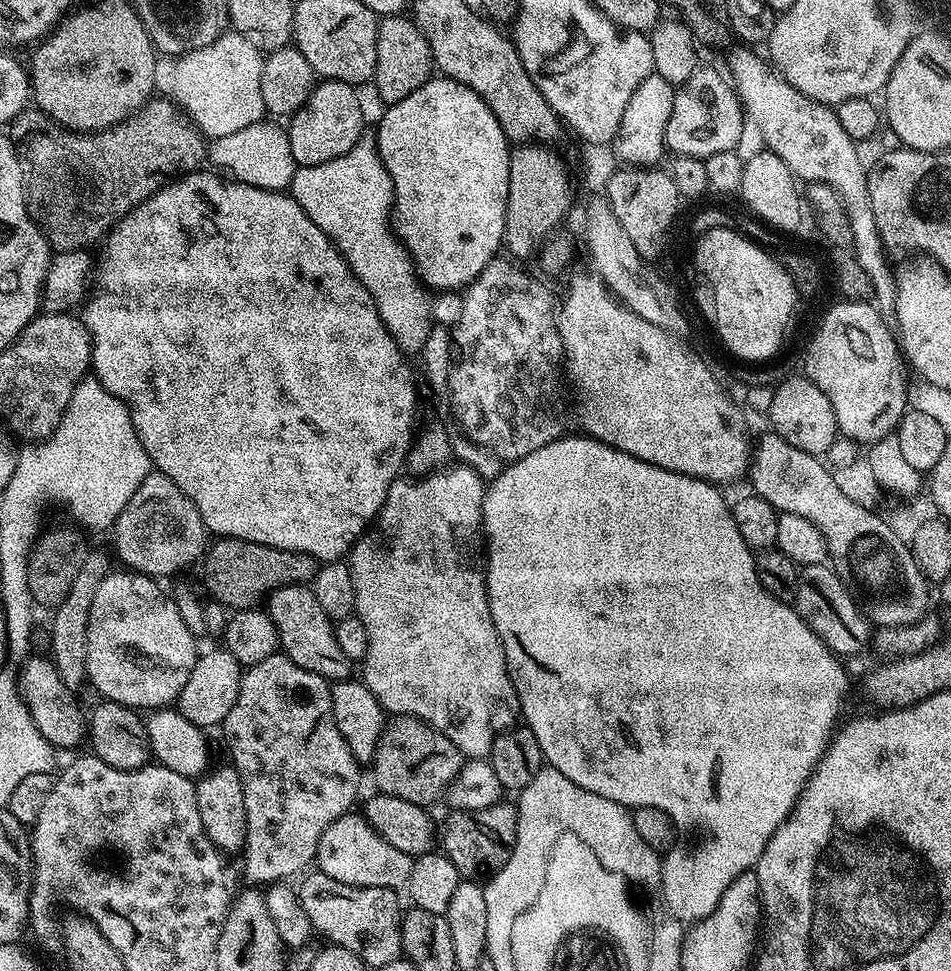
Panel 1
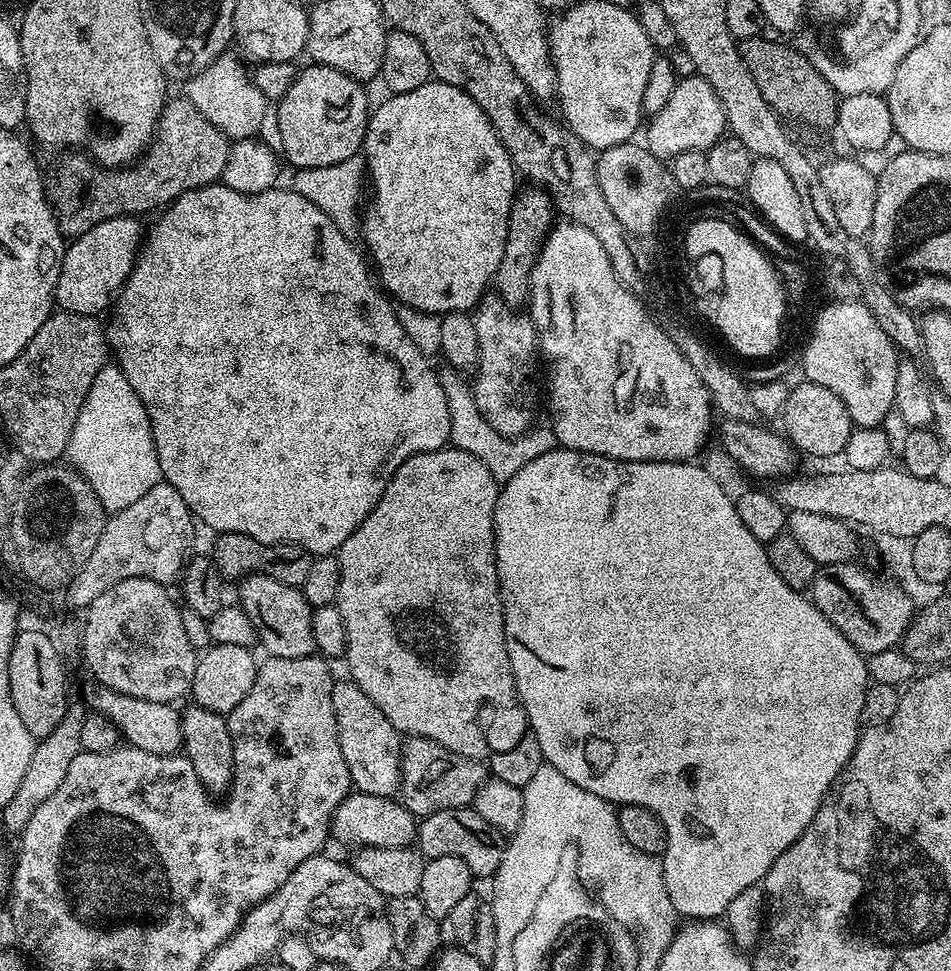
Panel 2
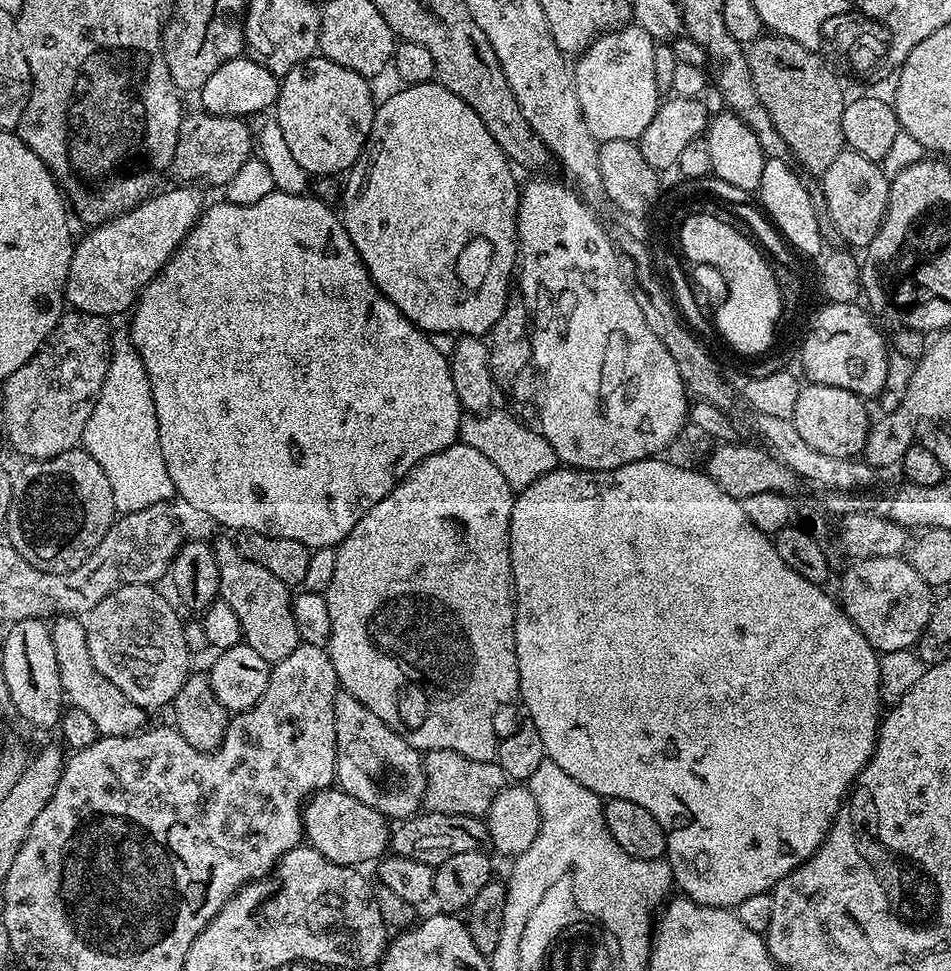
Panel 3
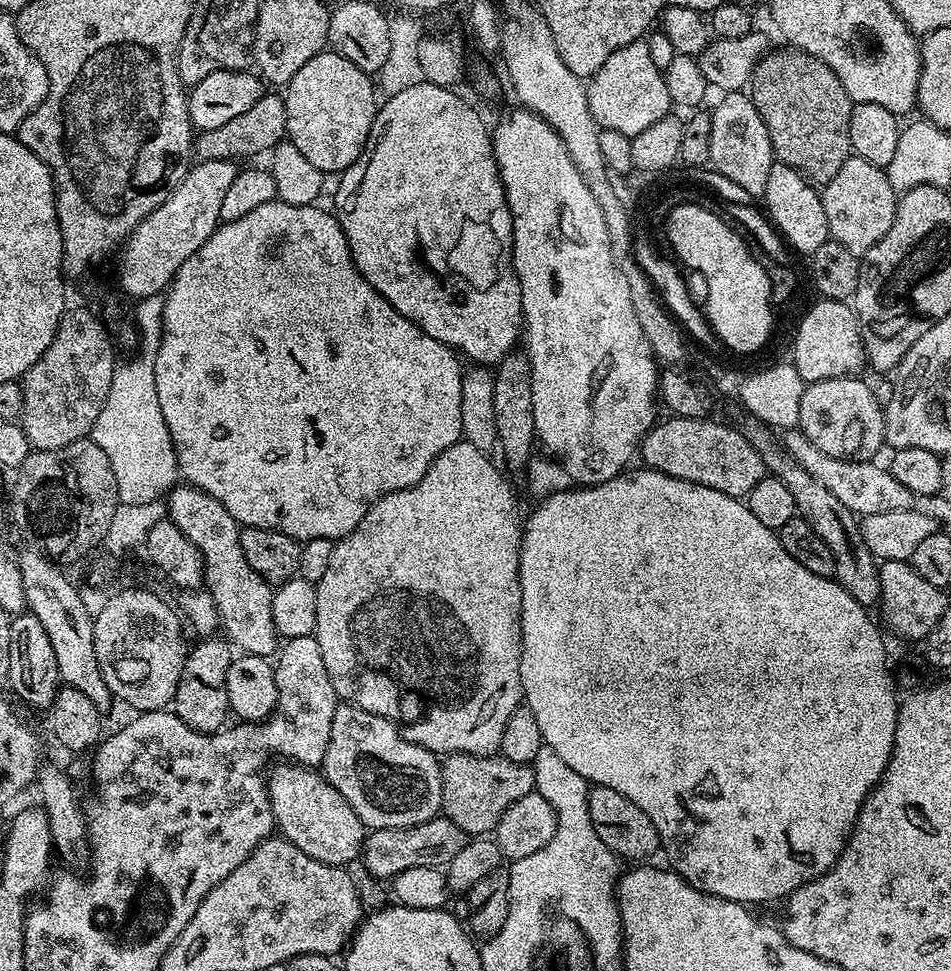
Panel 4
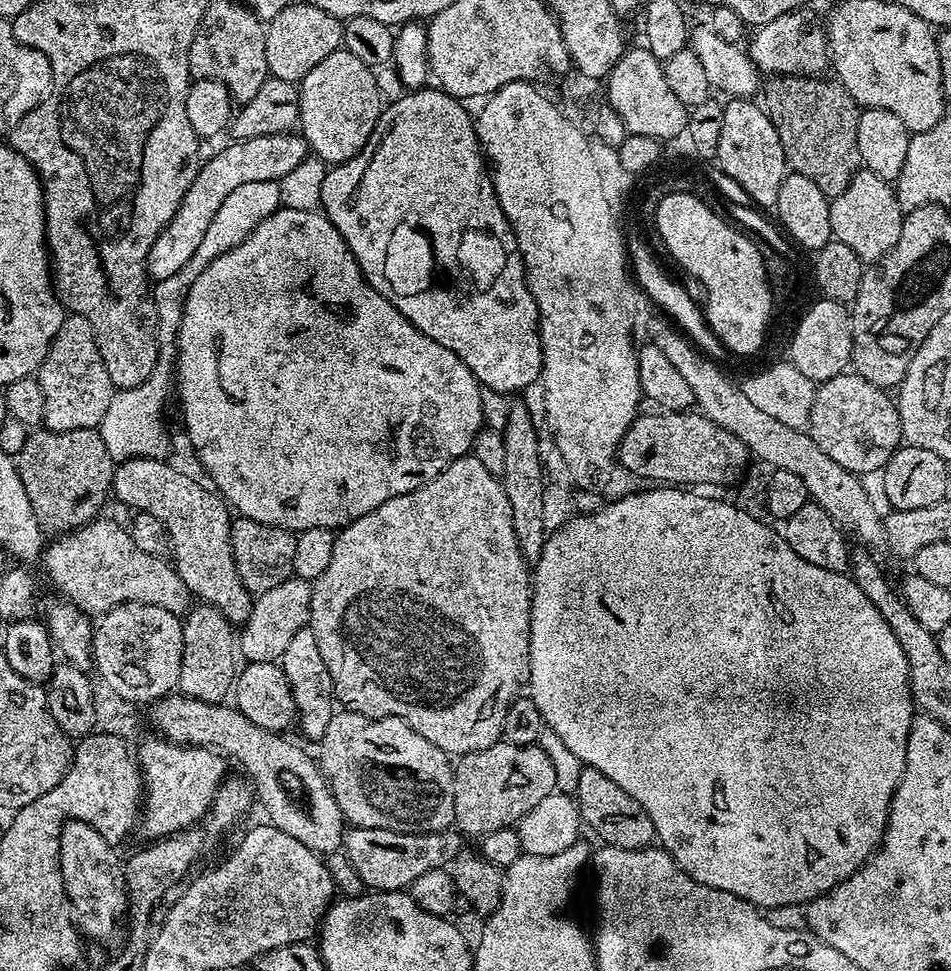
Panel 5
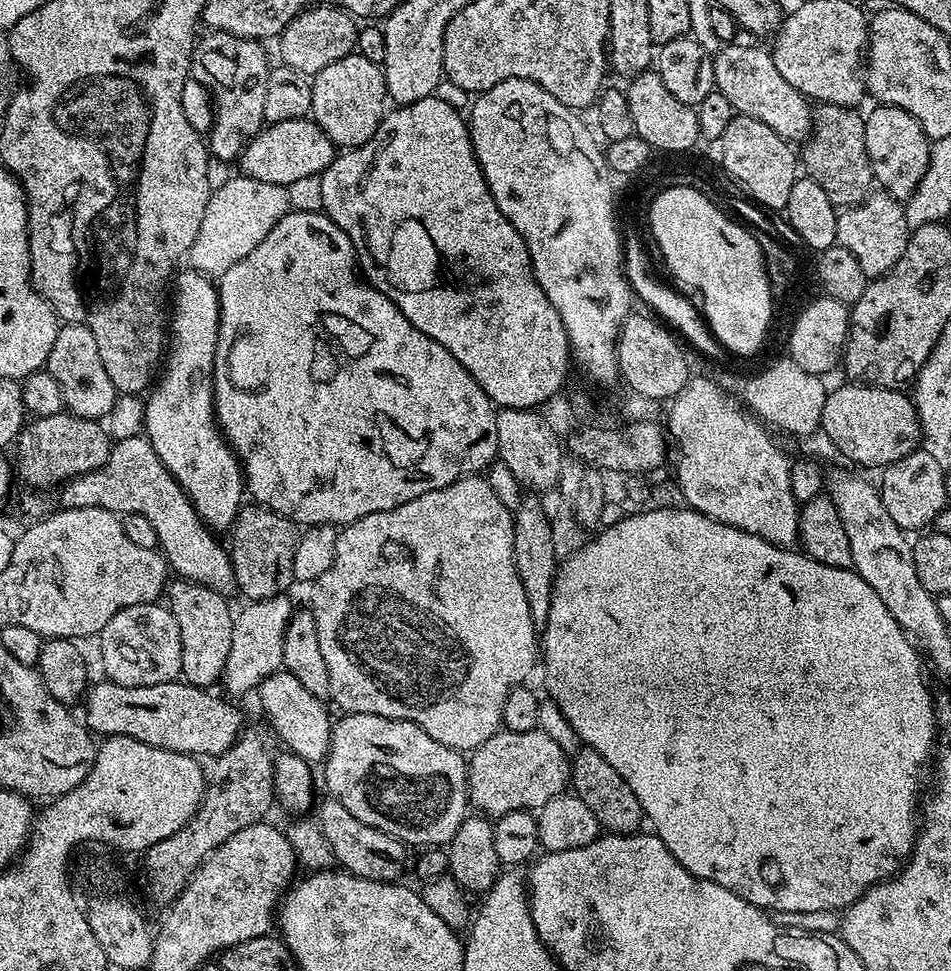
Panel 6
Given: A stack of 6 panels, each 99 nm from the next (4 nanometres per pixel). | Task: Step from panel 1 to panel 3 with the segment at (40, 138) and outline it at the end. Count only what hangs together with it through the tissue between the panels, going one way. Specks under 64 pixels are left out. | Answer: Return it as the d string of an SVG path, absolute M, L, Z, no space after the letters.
M195 110L183 117L178 130L178 146L174 150L174 158L170 169L171 175L176 175L180 182L200 182L205 180L208 184L227 186L230 178L242 170L246 161L254 156L254 132L248 129L249 121L238 116L215 116L203 110Z

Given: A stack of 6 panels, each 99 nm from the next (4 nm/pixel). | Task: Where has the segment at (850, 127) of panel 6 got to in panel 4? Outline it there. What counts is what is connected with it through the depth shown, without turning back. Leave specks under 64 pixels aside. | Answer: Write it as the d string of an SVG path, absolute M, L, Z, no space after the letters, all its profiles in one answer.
M769 51L752 72L748 92L770 130L777 161L802 173L813 185L823 186L853 155L850 114L854 101L830 66L800 51Z

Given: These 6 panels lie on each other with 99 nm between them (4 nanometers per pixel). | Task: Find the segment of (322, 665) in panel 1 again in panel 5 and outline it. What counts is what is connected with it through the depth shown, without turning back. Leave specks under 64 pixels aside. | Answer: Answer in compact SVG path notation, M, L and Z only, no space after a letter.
M134 458L115 465L112 474L111 495L116 496L121 505L128 510L136 512L149 512L162 522L168 535L170 545L170 560L176 572L186 582L197 601L214 606L234 626L243 626L250 618L252 610L252 593L242 586L234 566L234 554L230 546L230 526L233 517L228 516L230 508L227 503L211 487L199 484L192 476L179 472L174 465L168 464L167 459L151 460L150 458Z

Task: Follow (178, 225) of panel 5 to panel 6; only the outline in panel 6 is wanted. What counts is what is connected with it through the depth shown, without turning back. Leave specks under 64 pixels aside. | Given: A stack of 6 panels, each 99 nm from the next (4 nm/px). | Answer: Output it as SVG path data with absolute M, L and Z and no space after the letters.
M311 118L303 120L291 120L290 122L274 122L261 128L260 133L250 141L244 151L238 157L239 171L250 178L258 178L258 182L274 182L289 186L297 182L300 178L310 178L319 176L330 166L330 162L335 160L338 149L335 144L326 138L323 130L316 125L316 121Z

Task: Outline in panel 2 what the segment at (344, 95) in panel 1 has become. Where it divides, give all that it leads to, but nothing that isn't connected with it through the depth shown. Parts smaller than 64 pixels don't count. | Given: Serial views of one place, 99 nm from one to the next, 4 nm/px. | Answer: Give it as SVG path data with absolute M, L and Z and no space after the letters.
M312 62L309 65L297 71L292 88L276 104L282 134L280 152L285 161L292 163L293 169L346 162L346 158L363 149L368 129L370 103L364 93L365 85L325 64Z

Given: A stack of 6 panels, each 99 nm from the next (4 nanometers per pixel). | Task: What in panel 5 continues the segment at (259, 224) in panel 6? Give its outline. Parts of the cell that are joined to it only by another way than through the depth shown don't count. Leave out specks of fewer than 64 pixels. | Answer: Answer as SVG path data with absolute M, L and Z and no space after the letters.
M278 180L246 182L243 186L235 188L226 197L226 202L222 202L222 206L218 206L218 214L214 214L214 219L210 221L206 235L202 237L202 243L199 244L198 250L194 250L190 262L186 262L186 266L182 266L182 270L178 270L178 274L170 274L170 278L155 281L151 285L152 301L156 307L156 343L161 361L172 362L176 359L176 333L179 332L182 322L184 298L188 295L188 288L194 282L194 278L211 260L241 244L254 230L254 226L258 226L258 222L270 218L270 214L274 214L281 208L279 184Z

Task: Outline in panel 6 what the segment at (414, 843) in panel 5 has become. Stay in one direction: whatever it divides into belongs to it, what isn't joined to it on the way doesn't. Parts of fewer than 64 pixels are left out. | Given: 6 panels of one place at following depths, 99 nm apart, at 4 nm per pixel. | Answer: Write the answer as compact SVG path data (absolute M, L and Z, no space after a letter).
M325 798L321 802L318 823L322 834L330 842L335 863L343 871L352 872L355 876L361 876L367 880L396 882L403 877L400 875L404 872L404 863L408 860L409 852L403 840L395 840L382 830L358 822L358 818L354 818L354 814L350 814L350 810L342 806L342 802L331 798Z

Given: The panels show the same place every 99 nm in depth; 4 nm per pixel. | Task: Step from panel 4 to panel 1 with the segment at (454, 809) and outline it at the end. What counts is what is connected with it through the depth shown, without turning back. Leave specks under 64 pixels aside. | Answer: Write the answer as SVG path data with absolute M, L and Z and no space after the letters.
M396 716L387 721L379 746L376 747L376 759L370 771L376 775L376 784L381 793L421 806L432 806L440 795L451 789L456 775L466 763L460 751L432 725L415 716Z

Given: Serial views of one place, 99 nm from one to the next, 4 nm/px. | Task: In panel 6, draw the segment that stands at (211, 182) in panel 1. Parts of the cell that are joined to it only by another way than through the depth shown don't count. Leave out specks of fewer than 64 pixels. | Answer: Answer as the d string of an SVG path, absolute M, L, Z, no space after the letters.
M289 210L280 219L278 226L274 226L274 230L270 230L270 234L266 234L266 238L262 238L262 242L258 242L258 246L254 246L254 250L250 250L250 254L246 254L246 258L234 262L234 266L230 266L230 270L226 270L226 274L222 274L218 278L218 291L220 293L220 321L216 331L216 349L212 355L212 406L216 409L216 422L220 431L224 433L228 447L236 453L236 457L240 460L247 495L255 503L263 504L265 508L282 514L297 526L313 524L343 526L354 523L358 518L366 518L366 514L394 510L422 494L430 494L430 490L442 490L442 486L450 486L455 480L461 480L464 476L483 473L497 459L498 435L495 426L497 409L491 398L485 394L482 386L478 386L478 382L474 382L474 378L464 369L462 362L458 362L454 358L454 354L450 354L450 350L446 350L446 346L442 346L438 342L434 342L434 338L422 334L422 330L418 330L418 326L410 323L402 314L402 310L398 310L398 306L394 306L394 302L390 302L390 298L386 298L386 294L382 294L362 278L358 271L356 254L352 250L350 238L329 216L325 216L323 211L297 212Z

